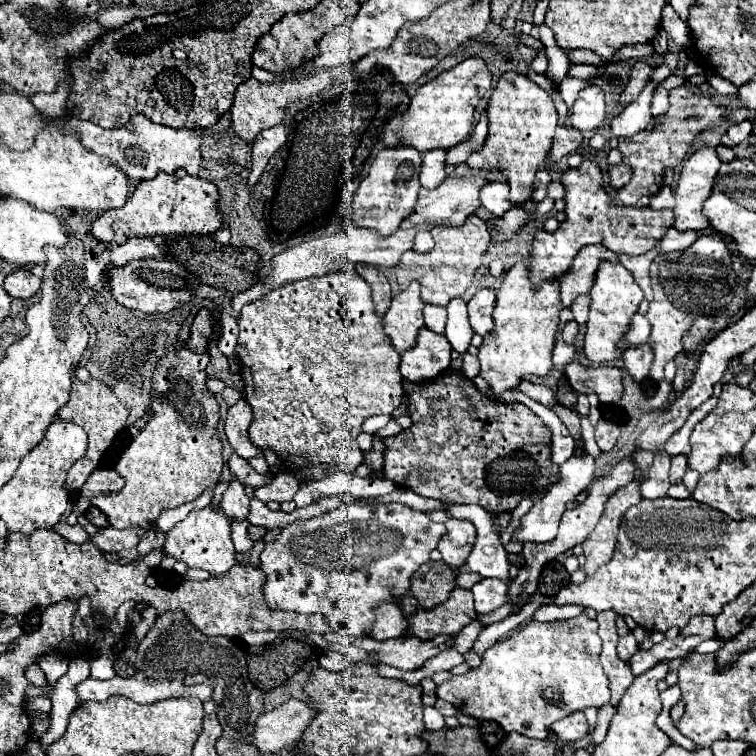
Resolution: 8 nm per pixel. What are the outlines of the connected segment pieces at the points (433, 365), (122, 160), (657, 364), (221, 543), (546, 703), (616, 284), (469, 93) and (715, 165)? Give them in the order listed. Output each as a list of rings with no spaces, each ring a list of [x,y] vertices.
[[[421,329],[417,347],[401,355],[401,375],[409,383],[423,383],[439,377],[451,365],[451,345],[445,335]]]
[[[135,115],[133,125],[135,129],[119,127],[119,129],[103,129],[91,121],[81,121],[75,117],[69,117],[63,121],[67,129],[77,129],[81,135],[81,143],[91,149],[97,155],[109,157],[115,165],[119,165],[131,179],[153,179],[157,173],[173,173],[177,169],[185,169],[189,175],[197,175],[201,165],[201,137],[195,133],[195,129],[181,127],[165,127],[149,121],[143,115]]]
[[[699,235],[699,239],[685,249],[675,261],[655,259],[651,267],[653,279],[653,301],[649,303],[649,311],[645,317],[651,321],[651,337],[649,343],[655,353],[655,361],[651,365],[651,379],[663,379],[663,365],[683,353],[683,335],[691,329],[693,321],[699,317],[719,317],[725,315],[731,307],[735,295],[741,293],[739,275],[735,275],[731,267],[731,253],[719,235]]]
[[[211,507],[197,509],[189,513],[185,521],[177,523],[177,527],[167,535],[163,549],[165,553],[175,555],[177,561],[187,563],[187,567],[199,567],[211,575],[223,575],[237,563],[235,547],[231,541],[231,525],[225,515],[215,513]]]
[[[585,613],[567,621],[553,621],[553,623],[529,621],[525,627],[517,629],[507,639],[503,637],[495,645],[491,645],[485,651],[483,661],[477,669],[465,675],[453,675],[449,681],[437,685],[435,695],[439,699],[449,701],[469,717],[477,717],[483,721],[497,721],[507,733],[515,731],[525,737],[547,739],[549,729],[555,721],[567,717],[569,713],[583,711],[587,707],[601,707],[609,701],[607,675],[599,665],[599,653],[601,653],[601,641],[597,635],[597,621],[589,619]]]
[[[603,261],[595,275],[595,283],[593,283],[593,289],[589,295],[591,295],[591,313],[589,313],[589,321],[587,321],[583,351],[585,351],[587,359],[591,361],[591,365],[599,367],[609,361],[621,359],[623,351],[629,349],[625,335],[631,329],[631,319],[637,313],[639,303],[643,301],[643,291],[635,283],[631,271],[627,271],[619,263]]]
[[[471,57],[455,65],[449,71],[443,71],[437,79],[421,85],[411,99],[411,107],[391,119],[383,131],[383,143],[387,147],[409,145],[425,151],[431,149],[449,149],[467,139],[473,127],[473,113],[479,99],[491,89],[491,73],[483,59]]]
[[[701,147],[699,151],[695,151],[689,159],[683,161],[683,169],[681,169],[681,175],[679,175],[679,185],[677,185],[677,191],[675,191],[675,229],[677,231],[701,231],[701,229],[707,229],[711,223],[707,221],[707,217],[703,215],[703,203],[705,199],[711,195],[711,189],[713,189],[713,183],[715,183],[715,177],[719,173],[719,167],[721,167],[721,161],[715,153],[715,149],[709,149],[709,147]]]

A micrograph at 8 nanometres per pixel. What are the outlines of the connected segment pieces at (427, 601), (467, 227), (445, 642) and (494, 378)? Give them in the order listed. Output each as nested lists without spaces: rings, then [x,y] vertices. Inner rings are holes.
[[[429,561],[421,565],[411,577],[411,593],[417,597],[421,609],[433,609],[447,601],[455,587],[457,573],[443,565],[443,561]]]
[[[477,215],[469,217],[463,227],[435,227],[431,229],[431,235],[435,239],[435,247],[425,255],[403,255],[395,273],[401,291],[411,283],[411,279],[415,279],[421,285],[423,303],[447,307],[451,299],[463,297],[463,293],[471,287],[475,273],[481,267],[483,253],[489,247],[491,235]]]
[[[323,633],[327,641],[339,641],[339,643],[353,643],[357,647],[363,647],[367,653],[377,653],[381,663],[387,663],[397,669],[419,669],[425,661],[435,657],[439,651],[451,647],[455,643],[457,635],[435,635],[433,639],[421,641],[415,635],[403,635],[397,639],[387,641],[375,641],[373,637],[341,637],[339,633]]]
[[[517,263],[507,271],[503,277],[503,283],[497,291],[497,303],[493,309],[493,329],[487,337],[483,337],[483,345],[479,347],[479,363],[481,363],[481,377],[489,383],[491,387],[491,399],[505,401],[507,393],[517,389],[519,383],[531,377],[545,377],[549,369],[553,367],[551,353],[555,347],[555,333],[559,329],[559,313],[563,305],[559,299],[559,279],[545,281],[539,289],[535,289],[529,281],[529,267],[527,263]]]

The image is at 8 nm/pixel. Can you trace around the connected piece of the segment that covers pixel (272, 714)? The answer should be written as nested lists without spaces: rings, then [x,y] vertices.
[[[289,699],[257,717],[253,733],[245,735],[245,743],[259,749],[259,753],[275,753],[283,745],[293,745],[301,739],[303,729],[313,719],[311,705],[305,701]]]

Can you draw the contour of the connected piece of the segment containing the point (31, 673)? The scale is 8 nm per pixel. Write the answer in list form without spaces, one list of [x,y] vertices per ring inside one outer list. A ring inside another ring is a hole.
[[[33,663],[33,665],[29,665],[29,667],[27,667],[25,677],[27,677],[27,681],[29,681],[29,683],[33,683],[33,685],[37,685],[37,687],[45,687],[45,685],[47,685],[45,673],[39,669],[39,665],[37,665],[37,663]]]

